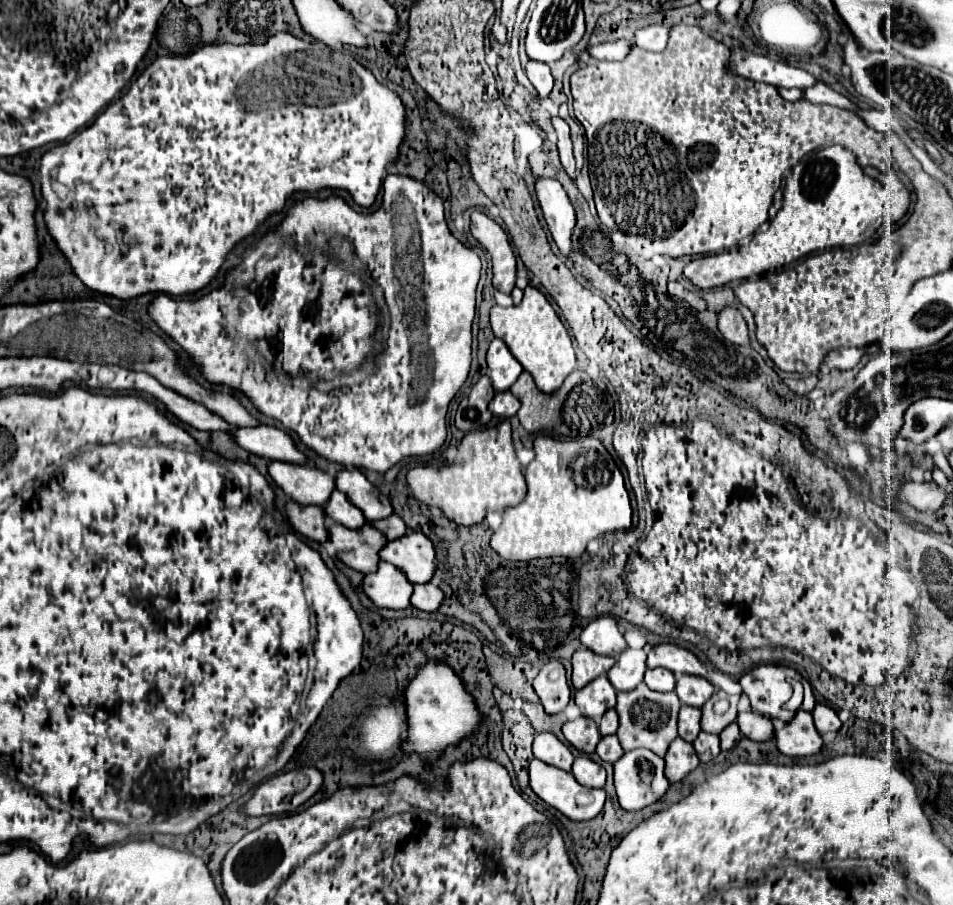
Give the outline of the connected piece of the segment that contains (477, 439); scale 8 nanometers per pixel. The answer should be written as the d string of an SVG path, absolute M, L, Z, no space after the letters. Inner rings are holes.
M508 420L498 426L468 432L458 444L458 454L452 462L412 468L406 474L406 482L418 500L442 508L444 514L460 526L478 524L488 512L516 506L526 496L526 482L514 452Z

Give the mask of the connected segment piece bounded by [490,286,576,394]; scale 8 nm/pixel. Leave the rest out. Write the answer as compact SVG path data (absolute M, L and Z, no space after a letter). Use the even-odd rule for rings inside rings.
M528 286L524 292L524 298L518 306L502 308L494 306L490 310L490 326L496 338L504 340L514 358L532 374L536 386L550 394L562 386L566 376L576 370L576 356L572 348L572 340L556 316L552 304L546 300L542 292Z

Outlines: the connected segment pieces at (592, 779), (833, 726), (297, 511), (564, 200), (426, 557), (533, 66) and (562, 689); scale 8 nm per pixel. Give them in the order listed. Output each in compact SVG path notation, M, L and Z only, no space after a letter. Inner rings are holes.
M580 756L574 760L572 774L578 780L578 784L588 788L604 788L606 784L606 770L588 756Z
M816 704L816 708L812 710L812 716L814 716L814 724L816 724L816 730L820 734L830 734L830 732L838 732L842 728L842 722L836 714L834 708L830 706L824 706L824 704Z
M296 502L286 504L286 516L290 524L310 540L320 544L328 542L328 526L326 526L326 512L322 506L302 506Z
M540 178L534 184L536 200L540 204L540 210L544 214L544 220L548 224L548 230L558 244L562 254L570 252L570 234L576 224L574 208L558 180L552 178Z
M408 532L402 540L388 542L382 560L402 568L412 584L428 584L436 572L436 550L422 532Z
M528 62L526 64L526 76L528 80L532 82L534 90L538 92L538 96L542 100L546 100L552 92L552 74L550 74L550 68L546 64L538 64L538 62Z
M558 660L544 664L540 674L534 678L534 690L540 696L546 714L560 714L570 702L570 688L564 666Z

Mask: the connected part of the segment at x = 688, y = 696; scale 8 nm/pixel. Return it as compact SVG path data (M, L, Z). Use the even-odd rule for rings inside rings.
M682 674L676 680L676 694L682 704L702 708L704 702L708 702L708 698L714 694L714 686L700 676Z

